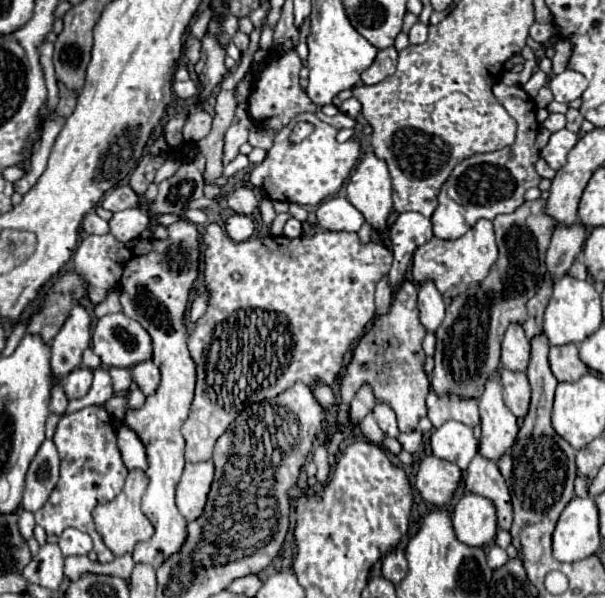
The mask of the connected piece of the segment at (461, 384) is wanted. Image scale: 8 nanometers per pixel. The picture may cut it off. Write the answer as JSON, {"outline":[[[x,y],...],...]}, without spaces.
{"outline":[[[545,200],[523,202],[515,212],[501,214],[493,220],[495,238],[499,246],[499,258],[491,268],[491,274],[475,290],[467,290],[453,298],[441,328],[437,328],[435,368],[431,376],[431,388],[437,396],[481,396],[485,380],[499,368],[499,346],[505,328],[511,322],[523,324],[527,320],[525,302],[539,290],[545,274],[545,250],[549,236],[555,230],[555,220],[547,214]]]}

